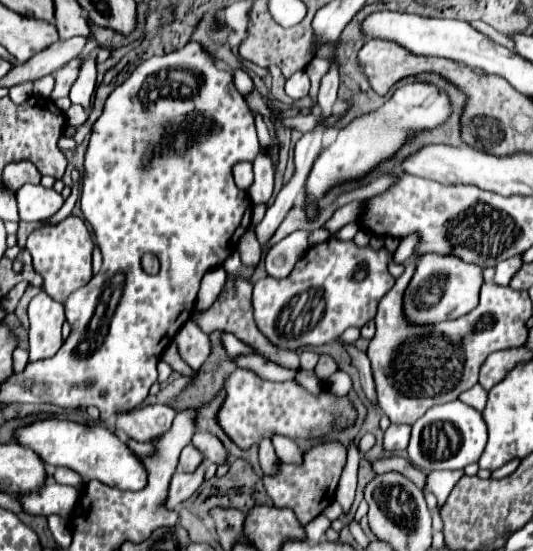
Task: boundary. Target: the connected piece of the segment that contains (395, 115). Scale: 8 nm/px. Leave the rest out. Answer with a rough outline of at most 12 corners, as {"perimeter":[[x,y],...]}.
{"perimeter":[[407,83],[351,121],[307,177],[311,201],[393,157],[449,117],[449,99]]}

